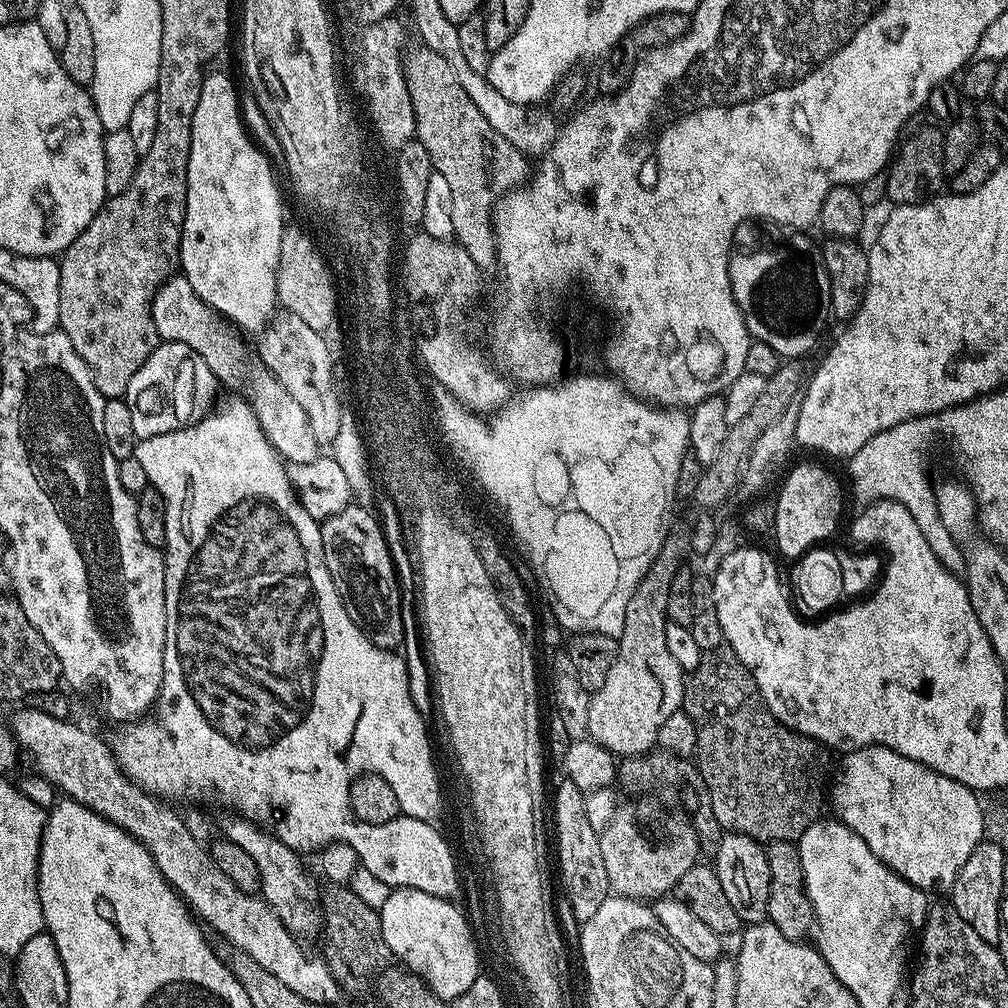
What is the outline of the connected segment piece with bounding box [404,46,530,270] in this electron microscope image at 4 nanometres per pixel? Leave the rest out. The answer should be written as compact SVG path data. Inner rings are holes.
M423 46L409 51L404 58L404 77L414 102L415 139L426 146L432 167L446 178L453 194L453 237L474 258L481 270L496 263L496 238L492 235L492 214L501 196L519 188L529 179L529 161L524 153L490 128L481 111L462 90L449 63Z

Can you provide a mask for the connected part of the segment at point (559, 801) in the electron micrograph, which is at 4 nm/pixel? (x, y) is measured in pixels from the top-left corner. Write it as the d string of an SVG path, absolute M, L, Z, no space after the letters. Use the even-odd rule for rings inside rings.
M564 782L556 793L550 796L550 820L556 823L556 844L554 840L554 856L560 859L560 880L564 883L564 892L568 895L568 904L579 923L584 923L598 911L598 906L610 895L608 879L606 878L606 866L602 862L602 846L600 845L600 833L590 826L590 817L586 815L586 793L578 786Z

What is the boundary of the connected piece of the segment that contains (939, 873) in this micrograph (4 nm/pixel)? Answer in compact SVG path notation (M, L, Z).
M875 744L869 748L862 748L858 752L847 753L843 757L844 760L840 764L840 773L836 776L836 785L830 788L830 808L834 811L835 819L841 824L845 824L850 830L854 830L854 834L858 834L858 838L862 838L862 842L866 842L866 846L870 846L870 850L874 850L874 854L886 866L890 866L890 870L897 872L906 882L910 882L915 888L922 888L929 893L935 894L943 890L951 889L952 884L958 878L958 874L962 870L962 866L966 866L966 858L970 858L970 854L985 839L984 834L984 813L985 805L980 805L981 797L973 792L971 788L962 786L962 782L958 782L954 778L946 778L942 774L938 774L934 770L927 768L925 764L914 762L910 758L906 758L902 754L898 754L889 748L883 748L881 744Z

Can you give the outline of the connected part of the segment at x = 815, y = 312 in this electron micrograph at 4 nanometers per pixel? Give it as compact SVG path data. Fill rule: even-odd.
M760 222L736 227L732 255L728 257L728 277L732 297L744 315L748 335L760 340L781 358L804 358L820 340L832 316L830 278L824 269L822 252L800 230L764 232Z

